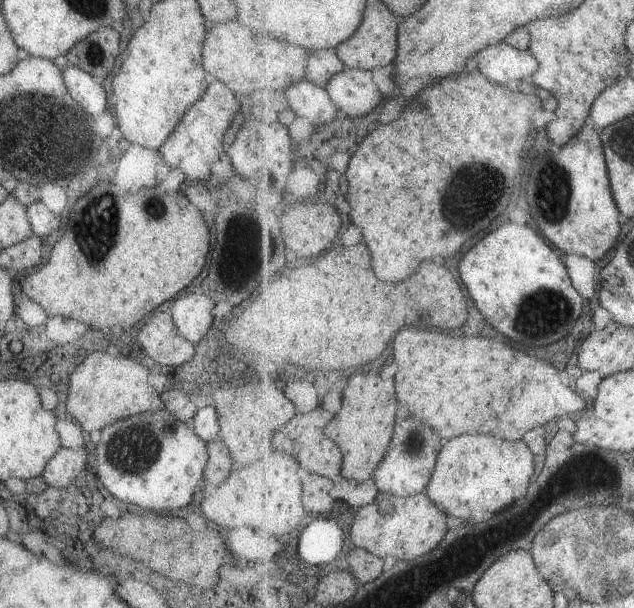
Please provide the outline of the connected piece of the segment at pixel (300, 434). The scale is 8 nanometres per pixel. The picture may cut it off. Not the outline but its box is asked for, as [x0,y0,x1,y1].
[275,406,344,478]

